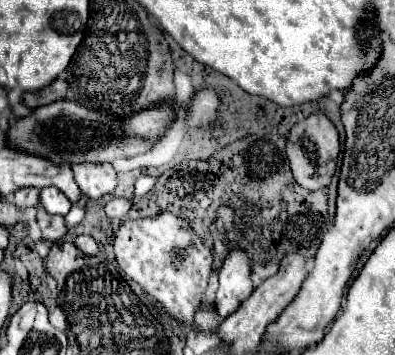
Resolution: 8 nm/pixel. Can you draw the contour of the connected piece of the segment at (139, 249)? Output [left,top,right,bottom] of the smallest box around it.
[113,211,213,331]

